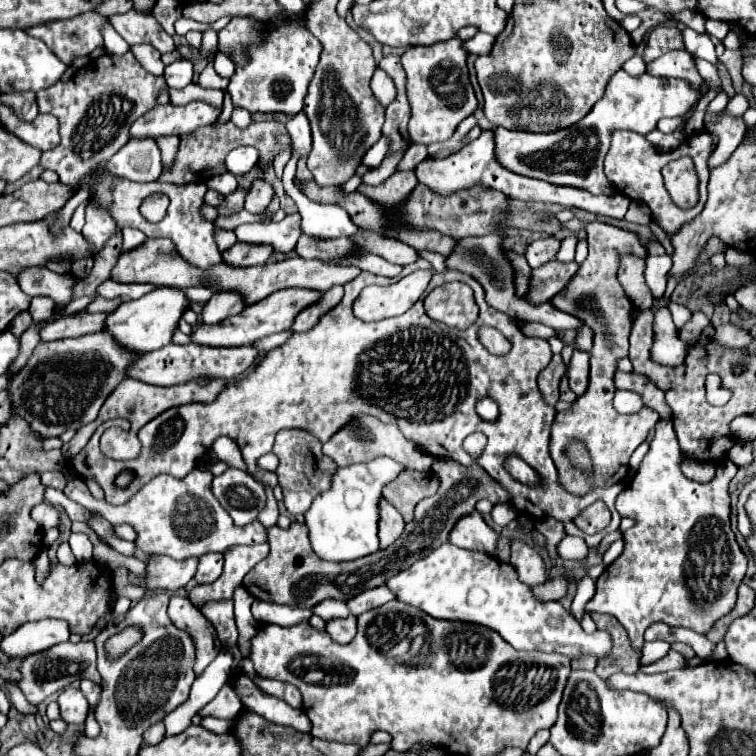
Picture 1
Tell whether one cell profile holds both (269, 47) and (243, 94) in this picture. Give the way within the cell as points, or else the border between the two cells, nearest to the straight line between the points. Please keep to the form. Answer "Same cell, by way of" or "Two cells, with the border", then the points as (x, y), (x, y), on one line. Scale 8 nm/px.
Same cell, by way of (271, 76)

